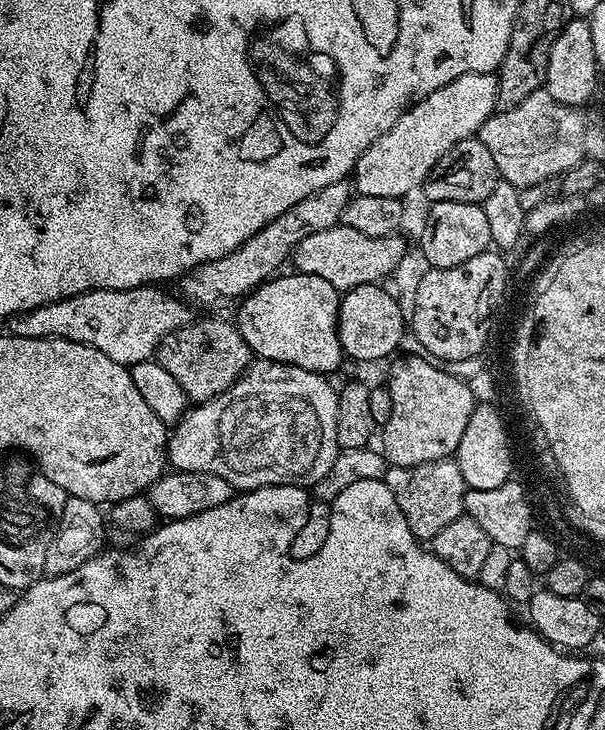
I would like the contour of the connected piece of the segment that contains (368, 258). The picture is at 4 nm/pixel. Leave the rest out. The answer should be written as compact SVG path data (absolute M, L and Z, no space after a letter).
M338 223L330 230L318 230L318 234L310 234L310 238L302 238L302 242L298 242L298 246L292 249L290 264L295 271L318 274L318 278L326 278L326 282L330 282L330 286L341 290L375 284L383 281L383 276L390 275L399 266L400 259L404 256L402 237L403 235L400 234L367 236L366 234L358 234L358 230L354 230L350 226Z

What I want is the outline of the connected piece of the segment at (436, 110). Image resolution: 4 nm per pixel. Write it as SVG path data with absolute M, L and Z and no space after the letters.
M467 72L458 78L454 78L454 82L446 82L446 86L442 86L438 90L434 90L430 95L423 96L417 100L415 104L409 106L403 114L398 118L398 122L394 126L390 126L390 130L386 130L386 134L382 134L382 138L378 138L378 142L371 144L364 153L358 158L354 169L354 188L361 196L377 196L378 198L404 198L407 197L407 192L412 192L423 185L424 180L430 174L430 170L434 170L437 162L444 157L448 151L454 146L458 146L458 142L463 140L473 139L479 133L480 128L492 117L493 112L497 111L496 95L498 94L498 79L490 72Z

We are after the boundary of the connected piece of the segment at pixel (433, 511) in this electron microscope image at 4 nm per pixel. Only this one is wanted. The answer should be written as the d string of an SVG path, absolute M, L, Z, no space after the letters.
M455 459L422 462L418 466L390 466L383 482L390 494L394 494L394 502L398 502L398 510L402 510L406 526L410 526L412 533L421 542L431 542L438 530L454 522L454 518L465 515L466 485Z

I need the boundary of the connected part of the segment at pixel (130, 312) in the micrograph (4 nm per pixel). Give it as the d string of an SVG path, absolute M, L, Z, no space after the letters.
M160 286L122 290L94 288L91 292L21 312L7 321L7 331L22 338L52 336L55 340L73 340L94 346L94 350L102 350L102 354L106 354L106 358L114 358L114 362L131 366L153 359L167 335L179 331L194 320L193 309L179 295L171 296L162 289Z

